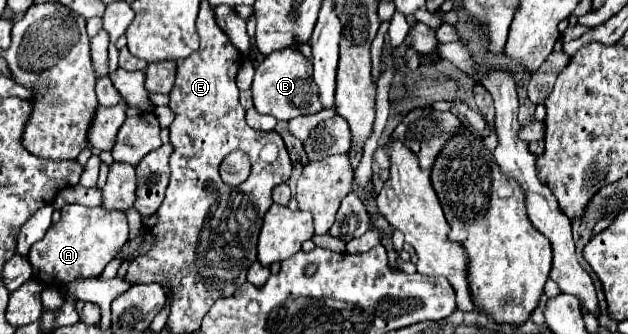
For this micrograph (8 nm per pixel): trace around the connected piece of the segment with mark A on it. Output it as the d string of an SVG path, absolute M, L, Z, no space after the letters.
M66 204L62 208L60 222L52 226L46 236L30 248L28 258L34 268L34 278L44 282L46 286L60 286L74 280L76 276L99 276L126 240L128 222L124 212L106 210L102 206L90 208L82 204Z

